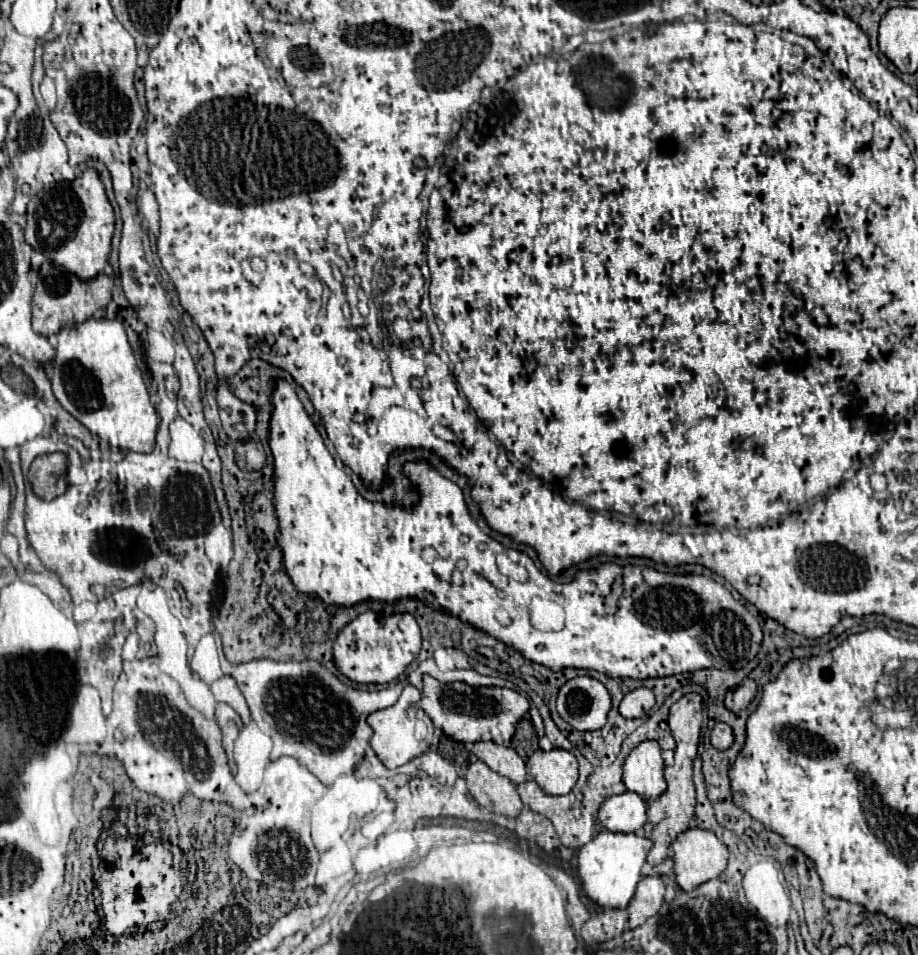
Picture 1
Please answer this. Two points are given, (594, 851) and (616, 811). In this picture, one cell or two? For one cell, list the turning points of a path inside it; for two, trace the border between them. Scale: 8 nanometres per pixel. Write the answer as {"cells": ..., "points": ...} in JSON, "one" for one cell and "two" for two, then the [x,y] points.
{"cells":"two","points":[[600,829],[607,829],[608,831],[622,833],[633,833],[642,831]]}

